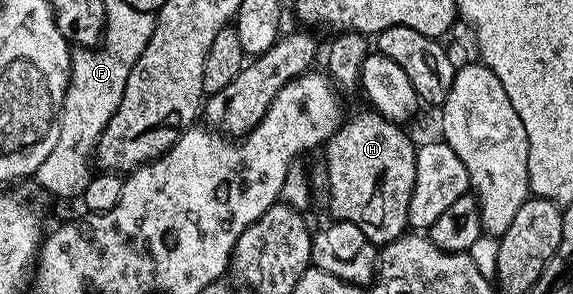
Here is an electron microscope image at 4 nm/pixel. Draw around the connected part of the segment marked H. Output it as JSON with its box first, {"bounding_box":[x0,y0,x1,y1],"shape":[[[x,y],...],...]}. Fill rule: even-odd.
{"bounding_box":[323,110,417,246],"shape":[[[375,110],[360,112],[343,121],[339,130],[323,145],[323,163],[328,166],[328,198],[326,207],[332,211],[333,221],[345,220],[353,223],[366,234],[372,244],[383,246],[397,240],[409,231],[408,211],[410,194],[414,194],[414,166],[417,145],[403,132],[403,127],[387,120]]]}

